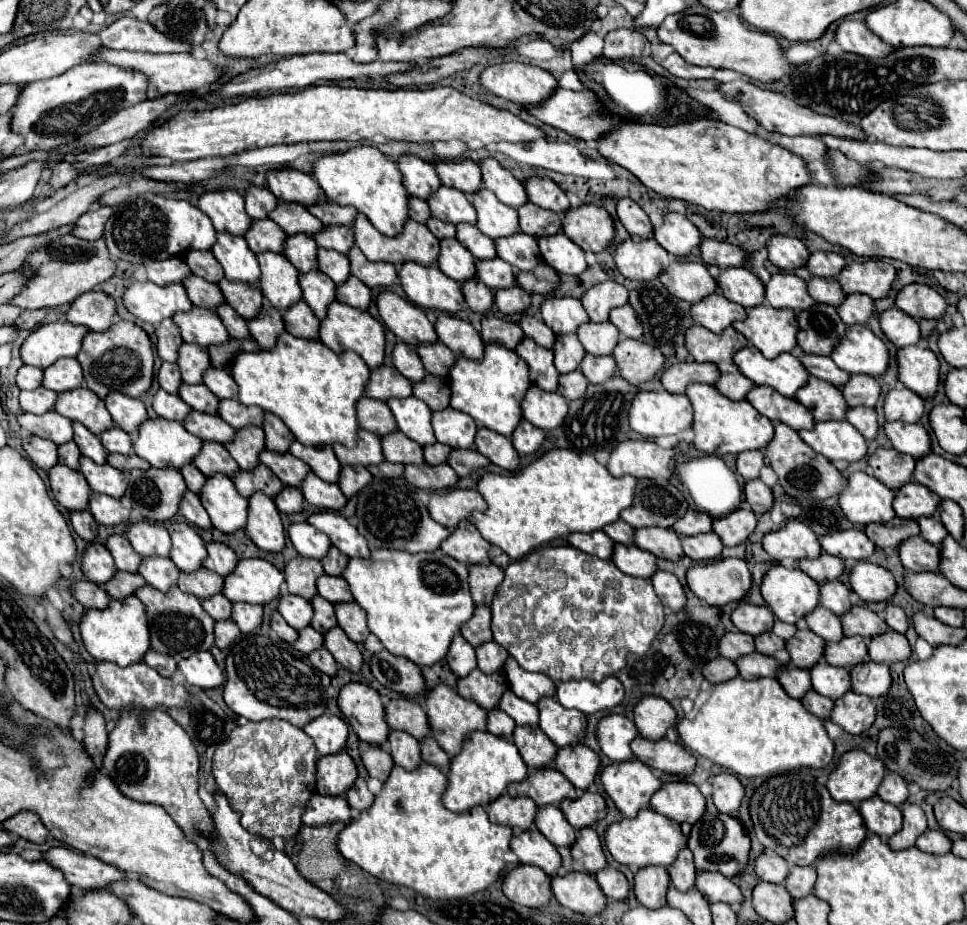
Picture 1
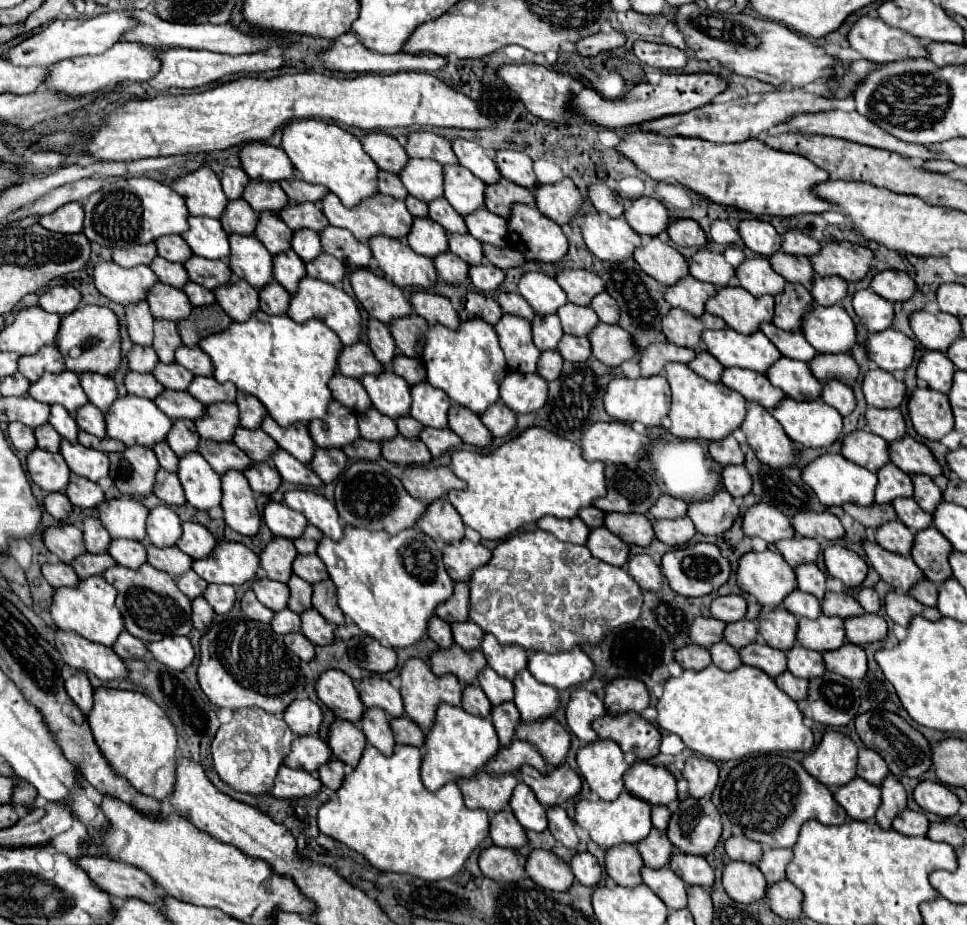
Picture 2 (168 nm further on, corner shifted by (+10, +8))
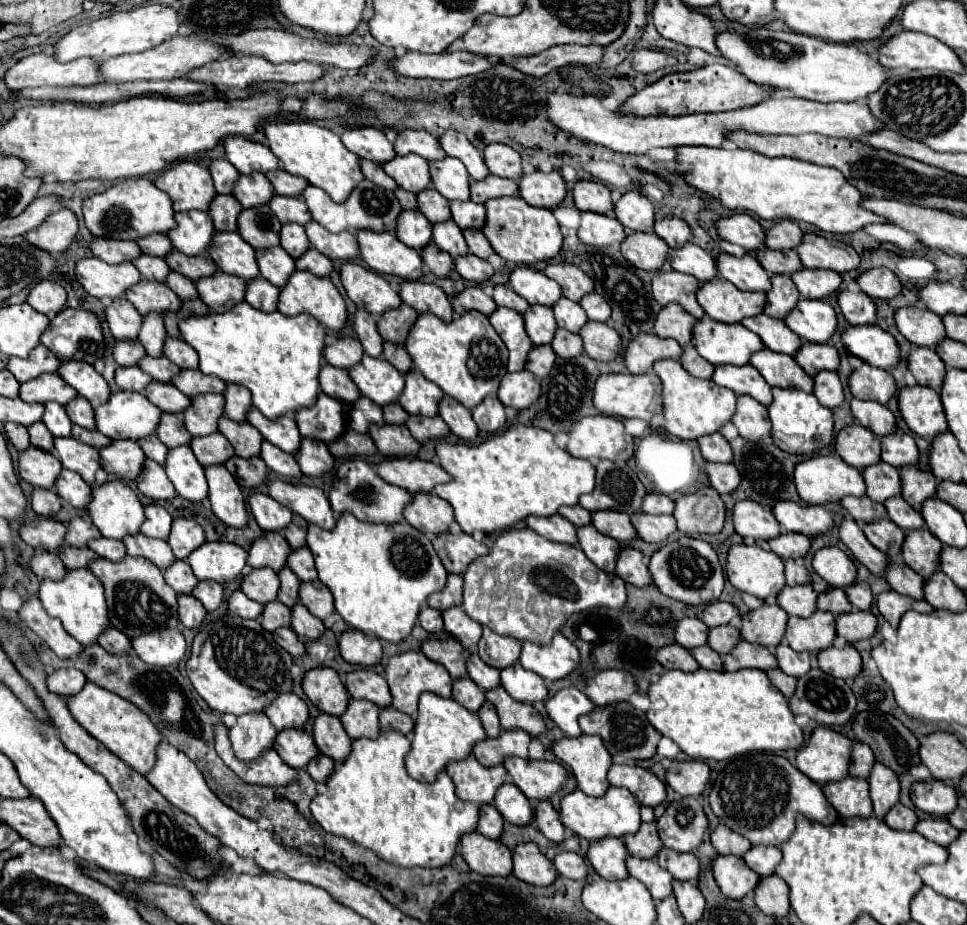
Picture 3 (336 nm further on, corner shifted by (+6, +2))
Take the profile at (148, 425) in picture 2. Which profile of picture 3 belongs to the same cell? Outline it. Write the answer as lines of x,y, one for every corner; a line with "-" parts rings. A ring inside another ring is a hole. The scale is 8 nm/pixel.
119,391
113,393
109,403
95,409
97,431
109,439
131,439
139,441
157,431
161,411
145,399
143,393

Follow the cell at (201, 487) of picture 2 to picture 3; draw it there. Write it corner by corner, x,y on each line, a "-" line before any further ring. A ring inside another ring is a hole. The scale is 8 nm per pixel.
191,447
169,449
165,471
169,481
175,485
177,493
193,503
203,503
209,497
209,487
205,483
205,469
197,463

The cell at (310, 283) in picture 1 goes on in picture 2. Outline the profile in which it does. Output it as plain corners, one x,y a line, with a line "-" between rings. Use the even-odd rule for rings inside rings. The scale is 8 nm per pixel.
293,251
273,255
273,277
279,281
289,293
297,287
297,281
305,275
305,263

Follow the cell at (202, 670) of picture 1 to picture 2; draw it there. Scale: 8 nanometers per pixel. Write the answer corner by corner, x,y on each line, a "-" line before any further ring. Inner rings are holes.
163,637
161,641
147,643
147,649
159,663
177,671
189,667
195,657
193,645
187,637

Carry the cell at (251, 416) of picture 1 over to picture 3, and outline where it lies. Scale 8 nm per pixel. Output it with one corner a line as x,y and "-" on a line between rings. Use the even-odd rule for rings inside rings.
185,369
177,375
177,379
173,379
173,385
183,391
187,397
193,399
193,395
203,395
203,393
225,393
227,383
211,377
211,375
203,375
199,369

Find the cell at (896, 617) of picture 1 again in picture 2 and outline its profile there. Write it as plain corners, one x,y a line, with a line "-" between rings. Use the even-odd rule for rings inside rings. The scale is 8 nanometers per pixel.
861,587
859,593
857,593
857,601
861,603
861,607
863,607
867,613
877,613
877,611
881,609
881,599
879,599
879,595
875,593
875,589

